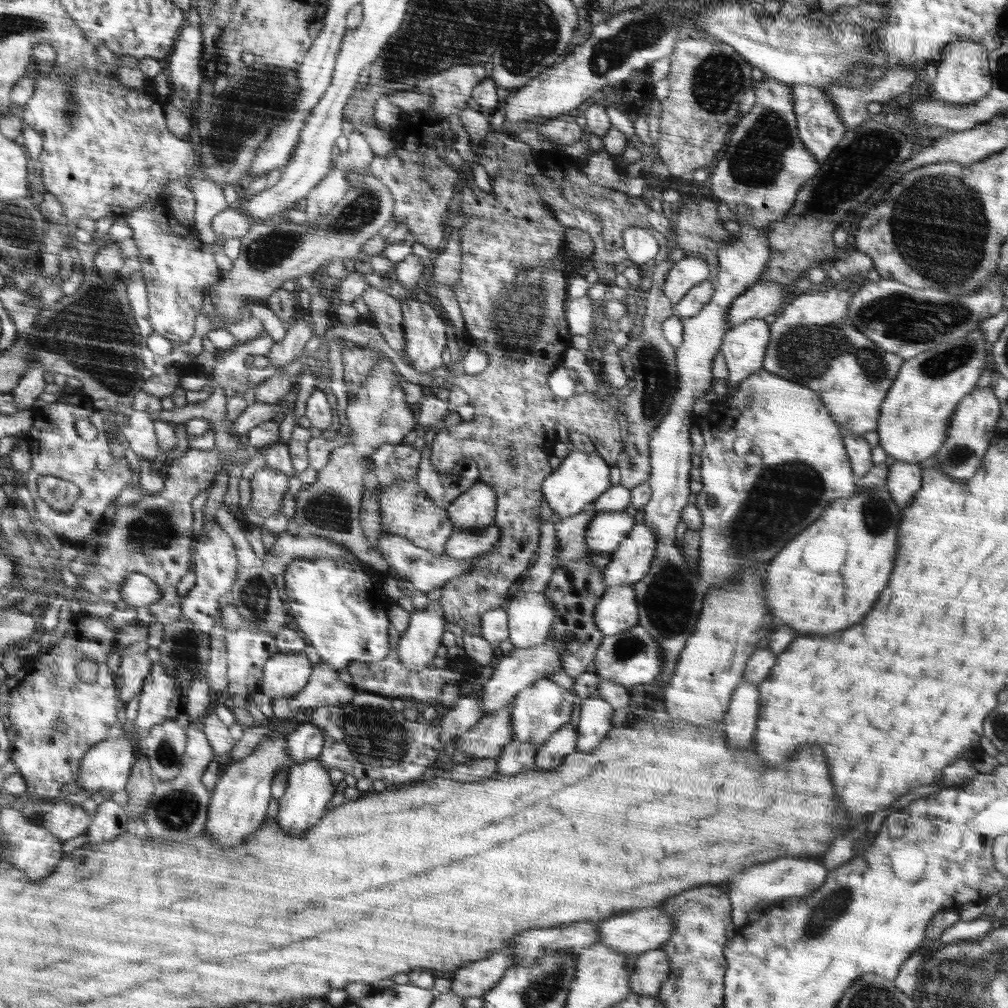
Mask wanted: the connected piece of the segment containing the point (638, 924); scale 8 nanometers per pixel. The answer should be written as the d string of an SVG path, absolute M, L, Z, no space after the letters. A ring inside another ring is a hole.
M660 905L660 907L633 909L602 919L597 924L597 931L600 943L616 952L623 952L623 954L635 957L647 950L659 948L662 943L665 943L673 931L673 924L671 916L667 912L663 912Z

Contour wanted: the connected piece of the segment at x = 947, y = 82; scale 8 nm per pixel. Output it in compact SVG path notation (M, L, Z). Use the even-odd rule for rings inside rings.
M964 39L948 43L943 48L936 79L931 84L935 98L952 106L968 106L984 98L992 90L988 60L989 50L982 43Z

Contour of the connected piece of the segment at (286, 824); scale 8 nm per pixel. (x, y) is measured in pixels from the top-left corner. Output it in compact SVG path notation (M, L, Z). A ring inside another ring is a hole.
M310 758L306 762L290 767L288 785L285 793L278 799L278 814L275 817L281 831L290 836L303 836L323 818L326 804L334 796L336 786L332 786L325 768L322 768L319 758Z

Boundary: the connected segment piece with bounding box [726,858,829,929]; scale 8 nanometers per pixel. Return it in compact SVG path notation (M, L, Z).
M780 858L745 868L727 884L726 893L732 907L731 921L739 929L746 924L747 913L763 900L775 904L783 899L816 892L824 884L828 873L822 861L804 860L804 858Z

